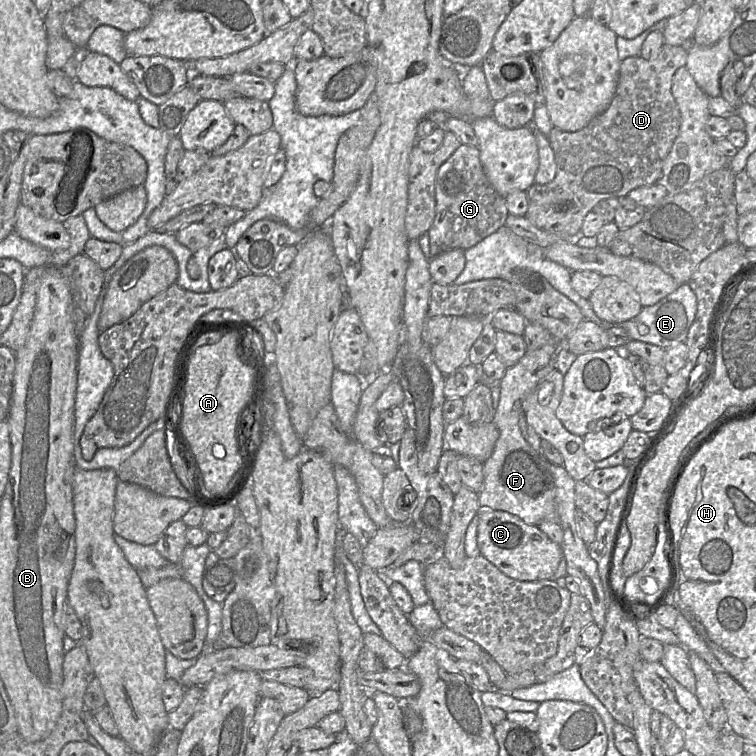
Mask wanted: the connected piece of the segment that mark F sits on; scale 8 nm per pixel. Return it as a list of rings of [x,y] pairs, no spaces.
[[[559,342],[547,343],[537,350],[527,351],[514,366],[506,370],[499,381],[500,399],[493,417],[499,438],[483,466],[484,486],[479,493],[481,509],[503,510],[530,525],[539,525],[544,520],[558,521],[555,483],[550,471],[552,463],[524,439],[519,420],[525,398],[555,369],[556,355],[561,346]]]

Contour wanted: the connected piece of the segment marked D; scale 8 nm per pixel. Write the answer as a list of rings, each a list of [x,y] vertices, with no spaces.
[[[664,44],[654,60],[641,56],[628,57],[620,63],[617,88],[608,108],[581,130],[565,132],[552,127],[548,140],[554,151],[555,178],[544,185],[534,183],[528,190],[527,219],[537,228],[556,233],[565,239],[580,235],[585,216],[601,200],[626,196],[631,190],[653,185],[662,176],[662,164],[678,136],[681,114],[672,95],[675,72],[685,66],[686,45]]]

